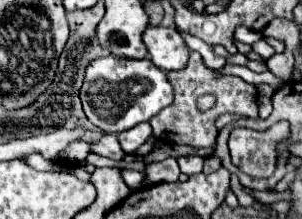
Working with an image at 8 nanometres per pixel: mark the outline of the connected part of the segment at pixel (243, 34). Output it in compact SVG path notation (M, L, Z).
M237 27L235 29L235 35L233 35L237 41L241 41L241 43L247 43L247 45L253 45L255 41L259 41L263 35L259 33L259 31L251 31L251 29L247 29L247 27Z

